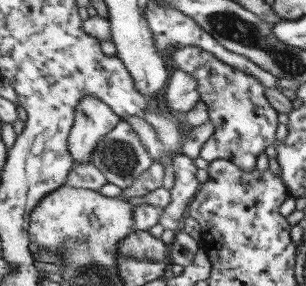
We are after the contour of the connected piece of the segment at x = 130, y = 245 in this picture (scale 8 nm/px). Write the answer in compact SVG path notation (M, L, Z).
M141 230L133 231L125 239L121 239L119 246L121 258L135 256L139 260L149 260L149 262L168 262L168 250L169 246L164 244L161 238Z

